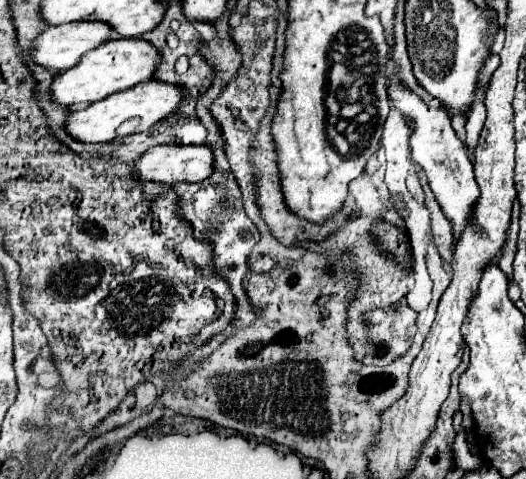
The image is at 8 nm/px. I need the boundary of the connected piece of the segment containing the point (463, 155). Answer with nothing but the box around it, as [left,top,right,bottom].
[388,72,478,246]

